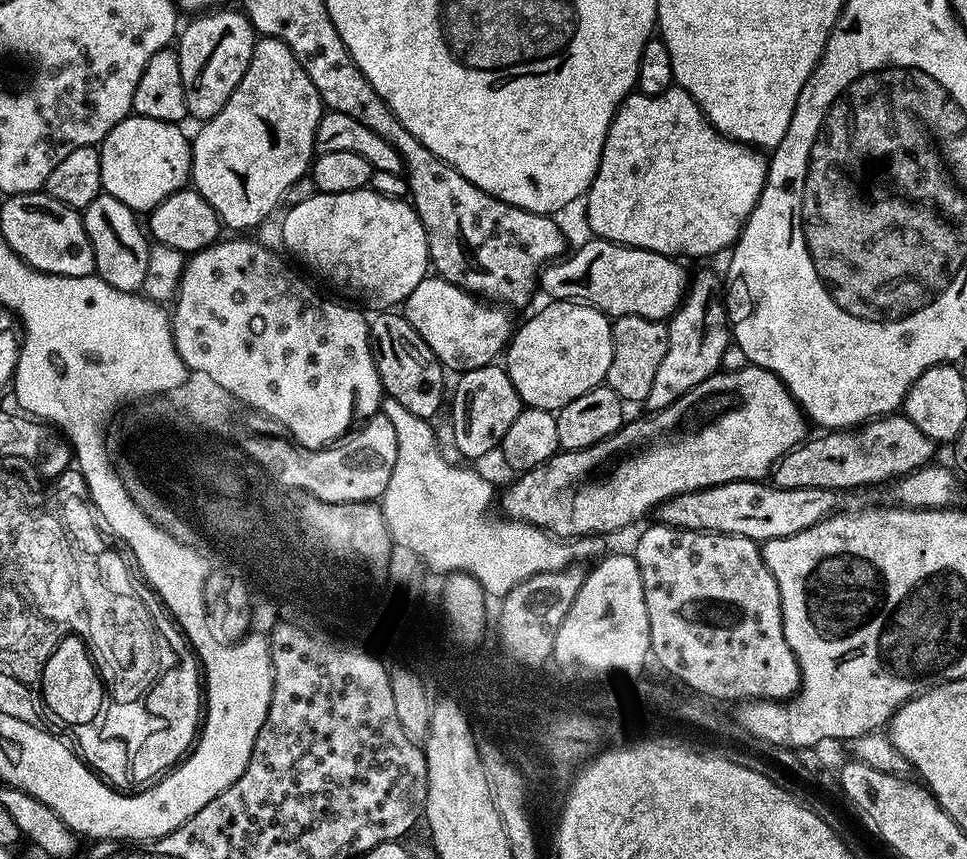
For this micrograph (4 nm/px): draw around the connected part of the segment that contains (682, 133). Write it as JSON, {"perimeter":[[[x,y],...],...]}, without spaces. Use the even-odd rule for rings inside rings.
{"perimeter":[[[679,86],[666,89],[657,96],[642,96],[630,94],[620,104],[616,111],[616,117],[610,122],[610,130],[606,134],[606,142],[602,146],[602,158],[592,179],[592,185],[588,187],[586,201],[588,200],[588,224],[592,227],[591,235],[601,240],[609,240],[615,244],[624,244],[628,248],[641,248],[657,252],[663,256],[673,258],[685,258],[684,256],[712,256],[715,252],[731,249],[748,216],[759,202],[764,189],[764,180],[768,176],[768,160],[757,149],[741,144],[738,140],[731,140],[724,136],[704,116],[704,111],[694,102],[694,98]]]}

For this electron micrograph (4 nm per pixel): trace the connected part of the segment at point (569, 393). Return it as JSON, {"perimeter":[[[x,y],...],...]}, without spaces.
{"perimeter":[[[552,300],[548,302],[541,312],[536,312],[524,325],[517,327],[513,331],[511,341],[506,349],[506,367],[508,369],[508,377],[510,382],[514,382],[514,390],[520,395],[521,401],[529,408],[541,408],[550,413],[565,408],[570,402],[574,402],[574,398],[579,398],[581,394],[586,394],[586,390],[594,390],[601,387],[607,381],[608,371],[610,370],[610,358],[612,357],[612,320],[605,316],[596,308],[591,308],[589,304],[578,304],[574,300]]]}

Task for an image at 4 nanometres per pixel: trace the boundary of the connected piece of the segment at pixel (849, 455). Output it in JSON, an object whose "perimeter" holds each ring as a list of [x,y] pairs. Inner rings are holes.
{"perimeter":[[[893,414],[891,416],[882,416],[875,420],[869,420],[868,423],[860,425],[858,428],[846,428],[843,430],[828,430],[823,434],[816,434],[811,438],[805,439],[803,442],[796,445],[796,447],[789,450],[785,456],[776,463],[775,468],[770,473],[770,480],[777,488],[785,488],[786,490],[798,490],[799,488],[835,488],[837,490],[849,490],[848,488],[864,488],[867,484],[884,484],[889,482],[895,482],[900,479],[901,476],[910,474],[914,470],[925,467],[933,459],[932,456],[938,448],[937,441],[931,440],[926,434],[922,434],[922,430],[918,430],[918,426],[914,426],[914,422],[910,422],[908,417],[903,414]]]}

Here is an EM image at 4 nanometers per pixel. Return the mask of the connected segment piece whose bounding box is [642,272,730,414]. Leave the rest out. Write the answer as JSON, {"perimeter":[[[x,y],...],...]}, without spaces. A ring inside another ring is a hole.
{"perimeter":[[[700,272],[693,280],[691,277],[684,301],[672,313],[667,326],[666,358],[662,358],[662,366],[658,366],[658,374],[654,374],[654,382],[650,385],[650,394],[642,402],[643,407],[648,407],[645,409],[652,414],[661,412],[682,398],[682,394],[721,371],[723,355],[730,343],[730,325],[722,299],[721,277],[719,280],[712,272]]]}

